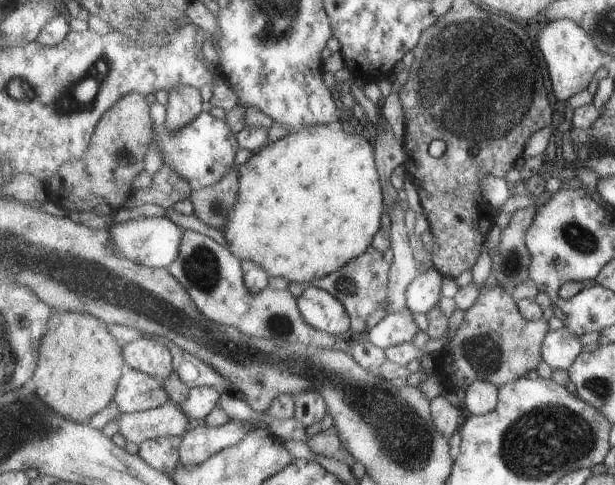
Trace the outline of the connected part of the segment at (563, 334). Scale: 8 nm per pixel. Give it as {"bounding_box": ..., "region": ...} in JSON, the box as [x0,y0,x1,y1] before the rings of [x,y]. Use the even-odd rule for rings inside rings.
{"bounding_box":[544,327,583,370],"region":[[[567,327],[551,331],[544,343],[544,361],[553,370],[570,370],[583,353],[579,337]]]}

